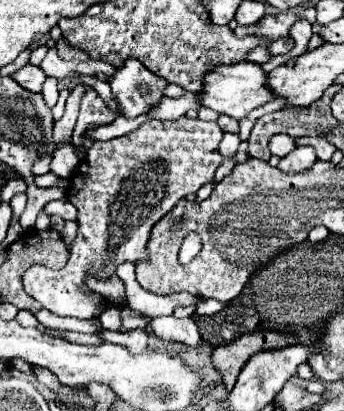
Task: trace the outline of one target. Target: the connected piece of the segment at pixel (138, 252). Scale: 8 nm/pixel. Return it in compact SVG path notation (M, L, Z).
M181 116L177 120L147 120L137 130L107 140L95 142L89 152L87 160L79 164L79 168L71 176L71 188L67 190L69 202L73 202L79 210L79 232L77 240L71 246L71 258L65 268L61 270L43 270L41 264L31 266L23 276L23 286L29 296L33 296L43 308L51 310L57 316L75 316L75 318L99 318L105 310L103 304L99 306L97 300L89 296L89 288L83 282L85 272L93 272L99 278L109 278L115 268L129 260L137 262L145 258L145 248L149 240L149 230L153 224L165 216L179 200L187 194L197 192L207 180L213 178L215 170L223 162L223 154L219 152L219 142L223 138L221 128L217 122L203 122L199 118Z

